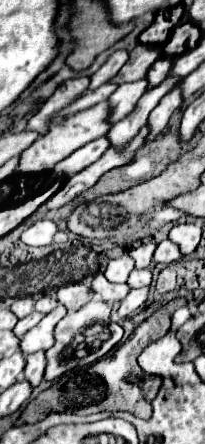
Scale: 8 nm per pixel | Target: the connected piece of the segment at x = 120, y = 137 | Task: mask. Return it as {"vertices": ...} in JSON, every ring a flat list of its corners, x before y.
{"vertices":[[169,76,169,78,165,78,165,82,161,82,159,86,147,90,147,92,141,96,141,100,137,102,133,114,129,114,129,118,123,118,121,122,117,122,117,124,113,124,113,126,109,128,107,140,111,142,111,148,123,150,123,148,139,134,139,130,145,126,145,122,147,122,149,112,153,110,153,106,157,106,157,102,159,102,169,90,173,90,173,86,175,86,177,82,181,82,181,80]]}

